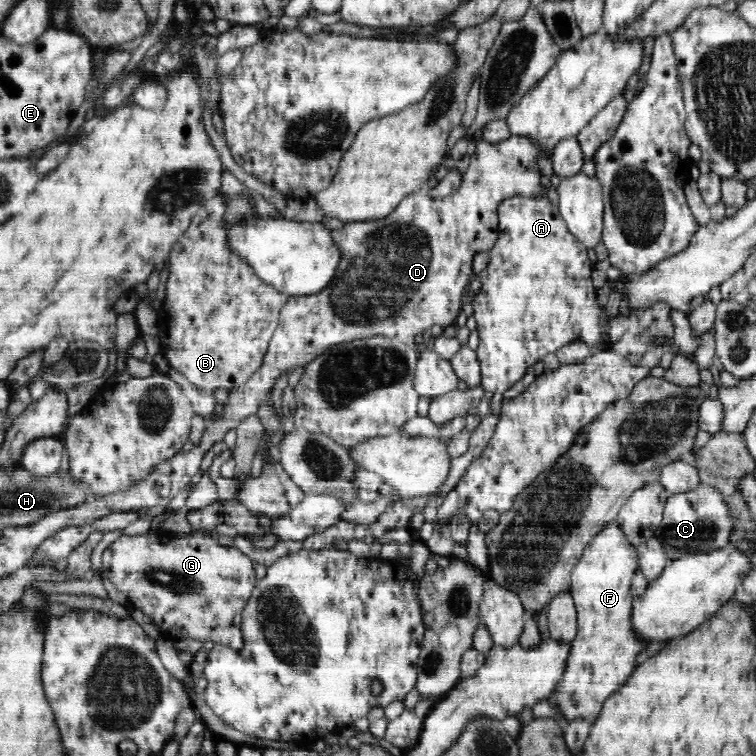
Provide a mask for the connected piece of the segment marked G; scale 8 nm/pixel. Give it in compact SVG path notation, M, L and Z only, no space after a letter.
M148 516L145 518L138 518L138 520L150 519L150 530L144 532L144 534L134 534L134 536L128 536L122 534L119 539L114 541L109 547L107 547L101 556L101 562L103 566L103 574L106 578L109 578L116 587L116 590L124 592L128 598L128 603L138 610L142 610L146 616L150 616L157 626L161 630L167 633L181 634L182 636L190 639L205 642L212 642L217 644L222 644L229 647L230 649L238 650L243 648L243 637L241 633L241 622L243 611L247 605L247 601L252 596L254 587L257 584L255 577L255 570L252 567L254 563L249 556L246 556L240 549L235 547L228 547L220 545L218 540L215 540L211 536L204 535L187 535L185 537L173 536L169 531L163 528L158 528L156 530L151 530L152 517Z

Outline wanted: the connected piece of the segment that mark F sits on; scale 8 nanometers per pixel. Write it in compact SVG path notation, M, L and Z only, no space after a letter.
M615 520L605 524L583 548L583 555L571 571L571 588L568 590L577 610L578 623L569 668L557 694L532 707L535 718L550 716L558 721L563 716L568 723L585 718L591 726L607 698L622 688L623 682L637 668L636 657L646 650L644 643L636 639L630 624L634 598L630 586L638 568L636 547Z

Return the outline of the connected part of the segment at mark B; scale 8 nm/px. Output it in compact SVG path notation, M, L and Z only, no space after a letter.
M210 199L200 206L184 238L170 252L166 300L156 312L158 337L169 366L184 374L208 395L212 395L217 388L231 390L250 380L262 364L262 358L270 346L270 339L278 328L279 312L290 298L263 283L246 262L231 254L226 242L226 210L227 205L223 199Z

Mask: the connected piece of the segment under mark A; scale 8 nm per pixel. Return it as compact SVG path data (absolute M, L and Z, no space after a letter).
M545 194L536 197L528 197L523 195L515 195L506 198L502 204L498 204L498 221L499 221L499 236L496 238L495 244L488 252L486 268L479 273L480 280L482 282L482 288L475 294L475 298L471 305L473 306L473 315L477 322L477 330L479 334L479 345L476 349L477 359L481 368L481 387L484 390L488 390L496 394L496 392L506 392L508 388L512 388L512 385L520 380L526 372L526 368L530 368L542 360L549 352L556 352L562 346L566 344L572 344L572 342L583 342L590 348L601 348L602 351L611 351L620 353L624 357L632 357L637 359L643 356L648 350L652 350L654 346L665 346L656 343L656 338L673 338L674 325L672 325L672 317L670 317L670 310L672 308L665 306L665 304L656 304L654 308L646 308L636 312L621 311L619 319L613 321L603 320L604 308L598 305L597 302L597 289L593 286L593 280L591 272L593 271L593 264L587 255L587 248L576 237L574 237L568 229L566 222L562 219L560 210L556 205L552 205Z

